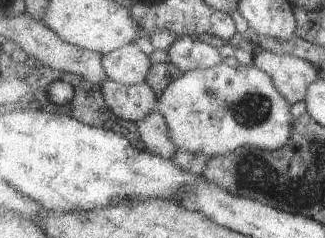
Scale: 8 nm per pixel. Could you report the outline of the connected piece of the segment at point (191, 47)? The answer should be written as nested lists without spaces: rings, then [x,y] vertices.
[[[180,36],[167,52],[170,62],[184,73],[197,69],[210,69],[223,61],[217,47],[193,36]]]

